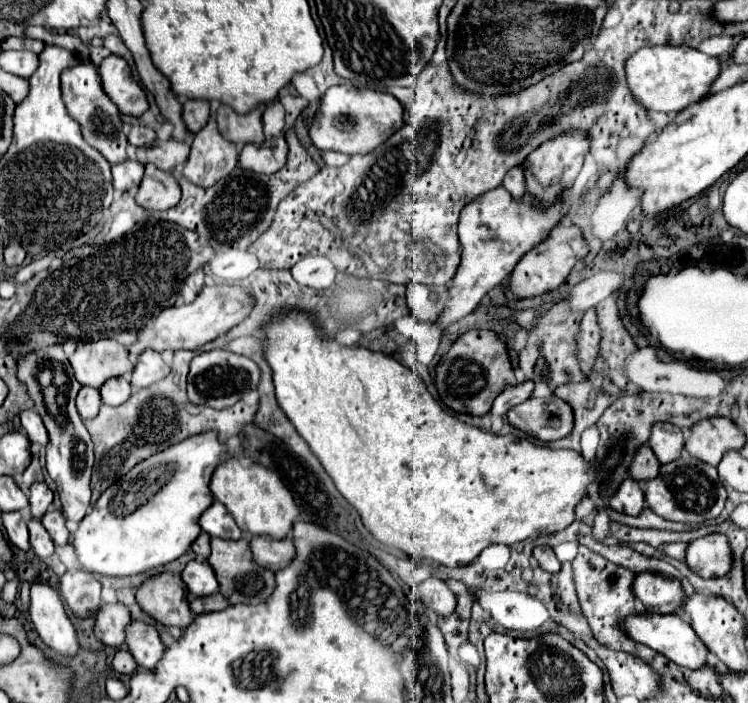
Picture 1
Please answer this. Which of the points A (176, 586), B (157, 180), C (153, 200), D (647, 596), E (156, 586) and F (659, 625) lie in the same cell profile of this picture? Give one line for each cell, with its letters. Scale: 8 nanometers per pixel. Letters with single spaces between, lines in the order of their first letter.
A E
B C
D
F

